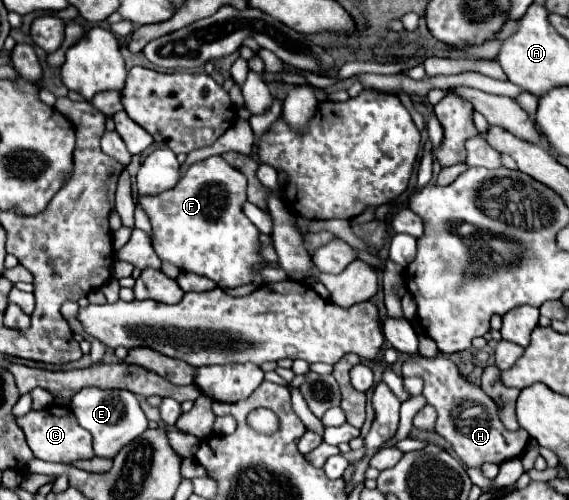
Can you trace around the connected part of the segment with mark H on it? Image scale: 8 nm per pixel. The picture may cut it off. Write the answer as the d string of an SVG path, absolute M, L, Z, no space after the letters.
M419 354L409 356L403 364L403 376L419 376L425 380L423 396L427 404L431 404L439 418L437 418L437 432L453 446L459 460L467 466L481 466L485 462L501 464L505 460L517 458L529 444L529 434L521 428L517 432L507 430L499 420L499 410L487 394L469 384L463 376L459 376L457 366L443 356L437 358L423 358Z

